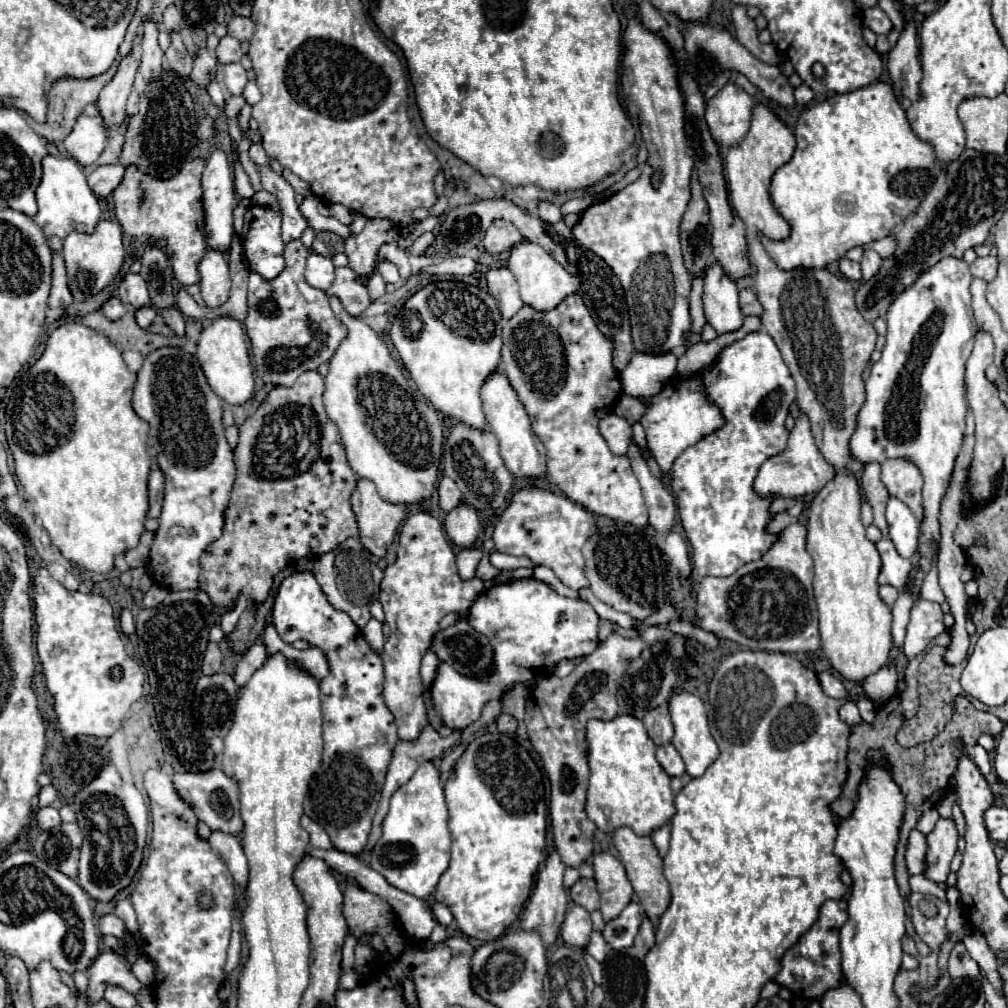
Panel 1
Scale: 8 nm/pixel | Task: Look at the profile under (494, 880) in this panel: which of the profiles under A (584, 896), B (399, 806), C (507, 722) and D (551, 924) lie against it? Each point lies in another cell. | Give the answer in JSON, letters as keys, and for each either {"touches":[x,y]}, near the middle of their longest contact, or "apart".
{"A":"apart","B":{"touches":[450,839]},"C":{"touches":[503,733]},"D":{"touches":[533,887]}}

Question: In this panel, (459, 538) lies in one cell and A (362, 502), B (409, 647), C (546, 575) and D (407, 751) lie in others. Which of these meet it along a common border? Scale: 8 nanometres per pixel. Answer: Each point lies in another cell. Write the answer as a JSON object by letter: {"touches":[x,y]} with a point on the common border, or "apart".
{"A":"apart","B":{"touches":[447,535]},"C":"apart","D":"apart"}

